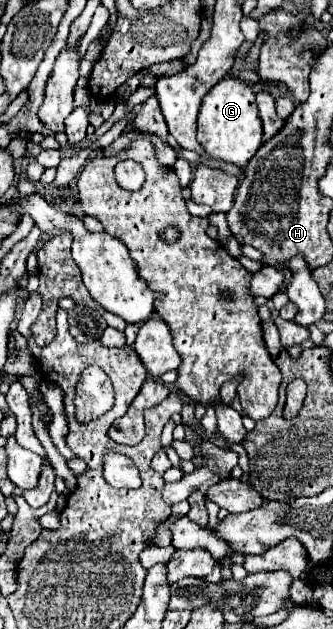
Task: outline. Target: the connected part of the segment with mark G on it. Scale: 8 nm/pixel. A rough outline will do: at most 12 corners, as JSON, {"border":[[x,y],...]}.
{"border":[[219,80],[197,116],[205,154],[243,168],[263,130],[251,86]]}

